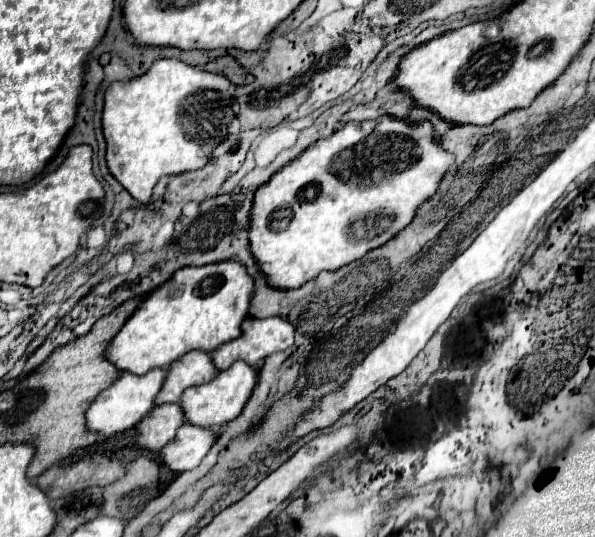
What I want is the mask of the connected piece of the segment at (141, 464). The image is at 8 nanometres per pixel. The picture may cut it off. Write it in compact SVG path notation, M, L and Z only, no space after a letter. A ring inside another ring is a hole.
M141 455L125 467L125 475L103 487L101 513L129 521L159 495L159 465Z

